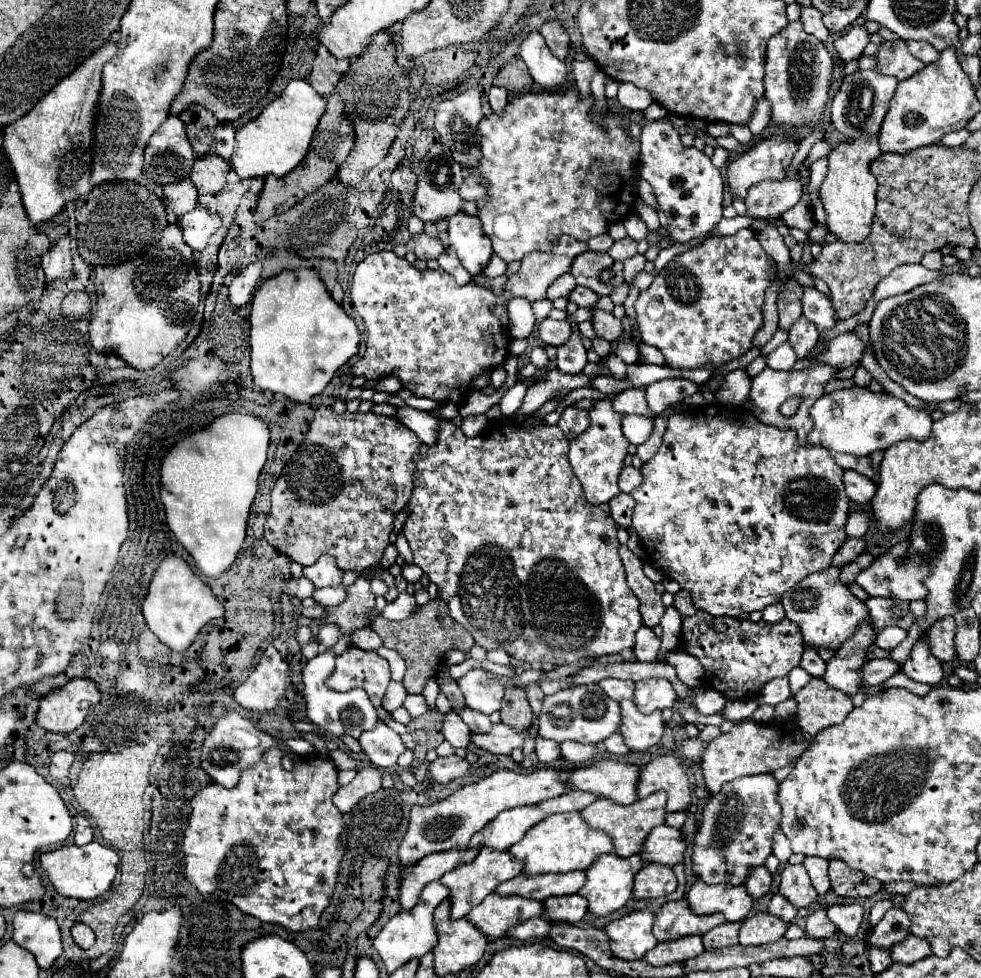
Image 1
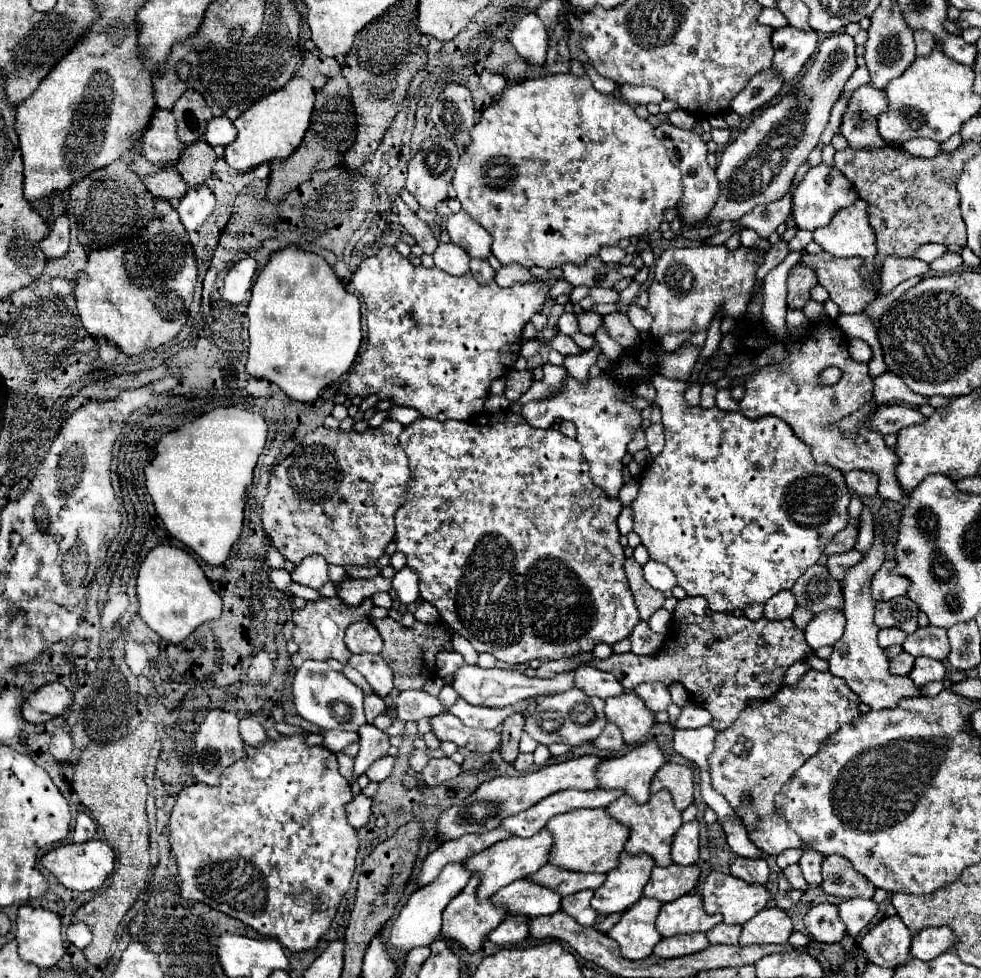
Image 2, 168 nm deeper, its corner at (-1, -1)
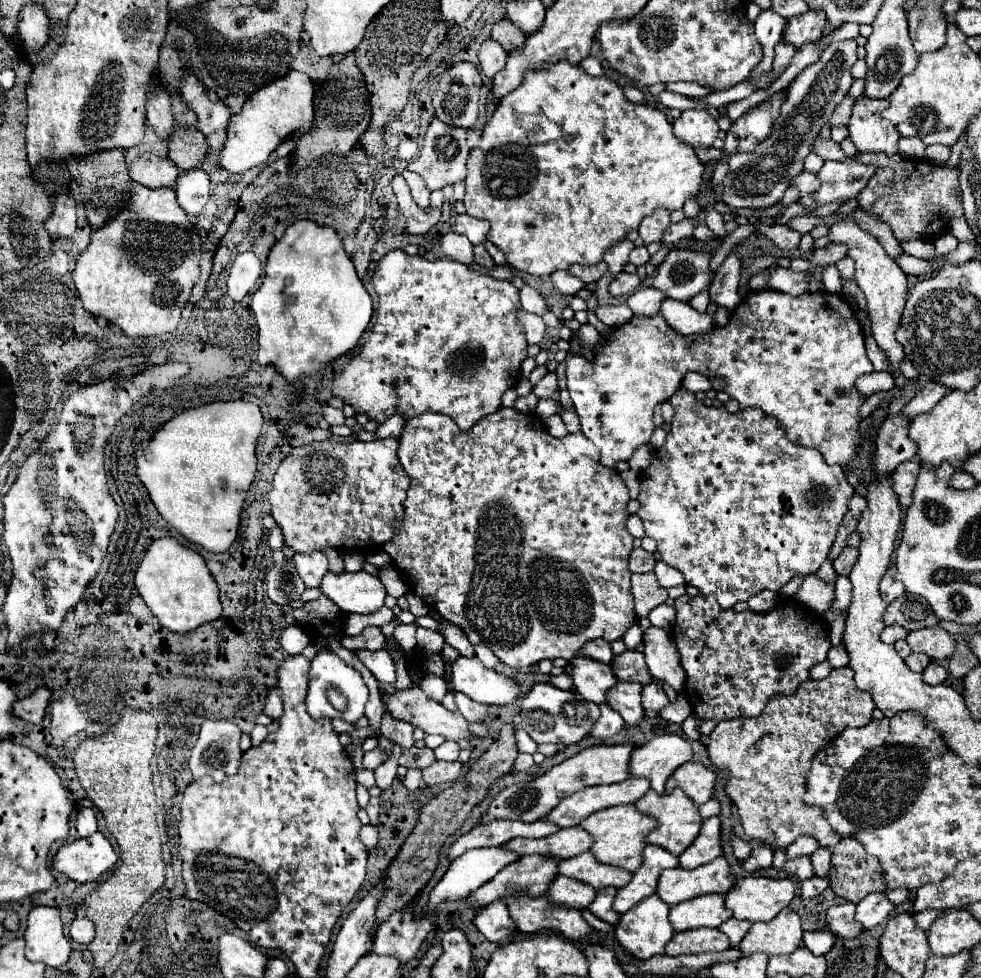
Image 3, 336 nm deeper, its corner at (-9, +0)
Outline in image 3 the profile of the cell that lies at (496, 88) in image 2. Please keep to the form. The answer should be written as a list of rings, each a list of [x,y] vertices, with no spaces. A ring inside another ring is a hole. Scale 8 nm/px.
[[[490,37],[482,43],[482,47],[478,51],[478,59],[480,59],[482,73],[488,77],[494,77],[506,65],[506,51],[504,51],[504,47],[500,47],[500,43],[494,43],[494,39]]]

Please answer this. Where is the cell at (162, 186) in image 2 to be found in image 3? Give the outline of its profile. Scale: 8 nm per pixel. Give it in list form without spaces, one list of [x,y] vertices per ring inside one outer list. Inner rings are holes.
[[[144,153],[142,157],[128,163],[128,173],[134,181],[138,181],[150,189],[158,189],[158,187],[176,183],[178,167],[168,157]]]

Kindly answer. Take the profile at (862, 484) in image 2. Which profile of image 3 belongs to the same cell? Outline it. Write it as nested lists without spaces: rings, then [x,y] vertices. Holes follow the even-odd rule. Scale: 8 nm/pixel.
[[[902,413],[888,415],[876,435],[876,453],[874,453],[874,473],[888,475],[900,463],[916,457],[916,443],[908,437],[910,419]]]

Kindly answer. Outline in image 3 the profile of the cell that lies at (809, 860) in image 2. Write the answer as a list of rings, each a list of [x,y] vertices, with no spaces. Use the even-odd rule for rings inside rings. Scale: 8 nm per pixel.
[[[826,847],[816,849],[816,851],[810,855],[810,859],[812,859],[812,865],[814,865],[816,875],[818,875],[818,877],[826,877],[828,871],[830,871],[830,849],[826,849]]]

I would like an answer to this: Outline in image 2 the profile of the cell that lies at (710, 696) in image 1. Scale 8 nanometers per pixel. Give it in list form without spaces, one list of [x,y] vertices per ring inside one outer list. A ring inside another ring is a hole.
[[[464,664],[452,680],[454,690],[458,692],[458,696],[462,696],[468,704],[474,706],[488,706],[488,708],[506,708],[512,706],[524,698],[532,698],[532,696],[546,696],[546,694],[558,694],[564,690],[570,690],[576,686],[574,680],[574,672],[564,672],[564,676],[554,676],[548,680],[542,678],[528,678],[524,672],[514,670],[514,668],[492,668],[492,670],[484,670],[480,666],[470,666]]]

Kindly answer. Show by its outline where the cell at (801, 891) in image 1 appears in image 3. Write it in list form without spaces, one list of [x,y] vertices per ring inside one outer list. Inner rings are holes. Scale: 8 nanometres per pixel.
[[[800,855],[800,857],[796,857],[796,859],[788,859],[788,861],[784,863],[784,871],[786,871],[788,875],[796,877],[798,881],[814,877],[812,863],[810,863],[810,857],[808,857],[808,855]]]

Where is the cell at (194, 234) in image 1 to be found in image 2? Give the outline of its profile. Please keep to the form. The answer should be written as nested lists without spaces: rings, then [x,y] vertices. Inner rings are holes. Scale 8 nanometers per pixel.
[[[200,186],[200,190],[186,192],[184,198],[174,202],[176,212],[180,214],[180,220],[188,234],[194,234],[200,230],[204,220],[212,214],[212,208],[216,206],[216,198],[206,186]]]

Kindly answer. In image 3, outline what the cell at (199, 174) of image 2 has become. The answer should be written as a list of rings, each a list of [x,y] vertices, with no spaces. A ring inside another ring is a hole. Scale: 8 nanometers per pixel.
[[[174,127],[166,143],[168,143],[168,157],[176,163],[178,169],[188,171],[192,167],[202,167],[204,155],[208,151],[208,143],[198,129]]]

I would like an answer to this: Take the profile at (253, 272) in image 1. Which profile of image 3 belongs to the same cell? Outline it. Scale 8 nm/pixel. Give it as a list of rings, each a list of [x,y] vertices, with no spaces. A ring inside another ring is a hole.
[[[252,251],[240,253],[234,263],[230,265],[228,277],[226,277],[226,287],[228,295],[246,295],[250,293],[258,279],[260,279],[260,261]]]

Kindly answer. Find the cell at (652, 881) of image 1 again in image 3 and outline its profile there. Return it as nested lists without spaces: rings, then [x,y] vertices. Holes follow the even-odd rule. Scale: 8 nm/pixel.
[[[724,857],[710,861],[698,869],[666,869],[660,875],[658,897],[668,905],[676,905],[680,901],[706,895],[706,893],[728,893],[736,885],[736,877],[732,875],[732,867]]]

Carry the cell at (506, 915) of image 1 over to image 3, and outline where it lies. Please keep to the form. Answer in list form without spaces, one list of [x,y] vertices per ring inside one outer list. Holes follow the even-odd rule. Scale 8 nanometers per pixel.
[[[558,875],[552,881],[552,887],[548,889],[548,897],[556,905],[566,905],[566,907],[582,911],[596,897],[596,889],[588,887],[588,883],[580,883],[578,879]]]

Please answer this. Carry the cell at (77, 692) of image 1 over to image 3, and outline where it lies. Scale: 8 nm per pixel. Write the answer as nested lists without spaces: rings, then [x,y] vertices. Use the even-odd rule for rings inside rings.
[[[40,687],[30,697],[16,701],[12,705],[12,715],[18,715],[18,719],[24,719],[28,723],[40,723],[48,707],[48,701],[50,701],[50,691],[46,687]]]

